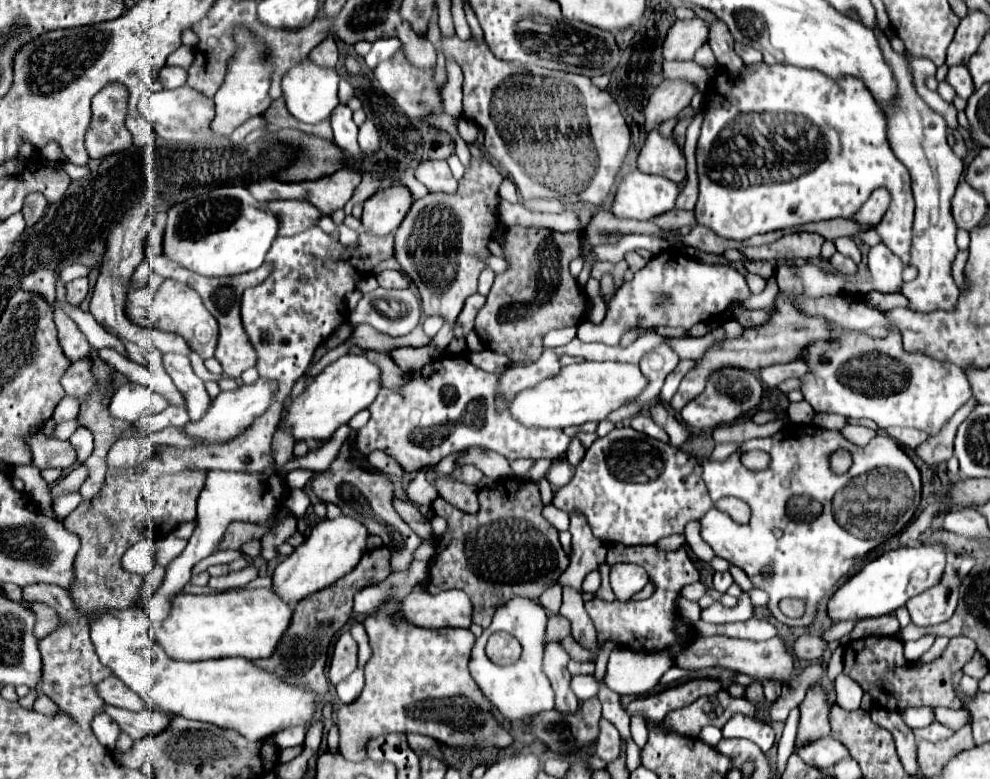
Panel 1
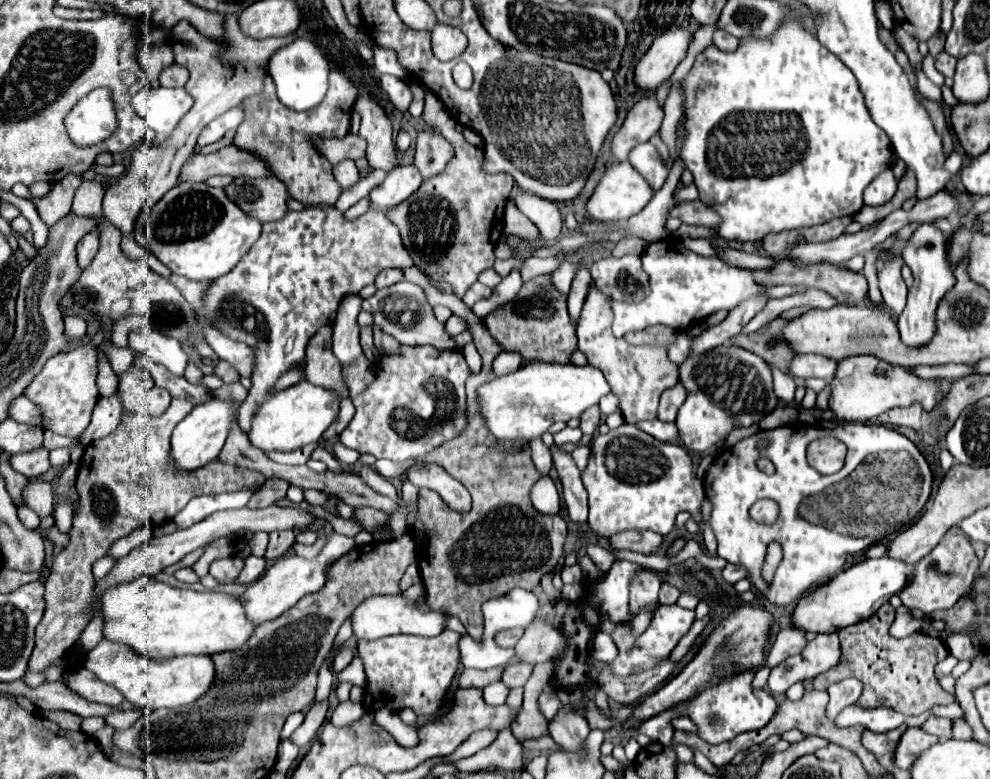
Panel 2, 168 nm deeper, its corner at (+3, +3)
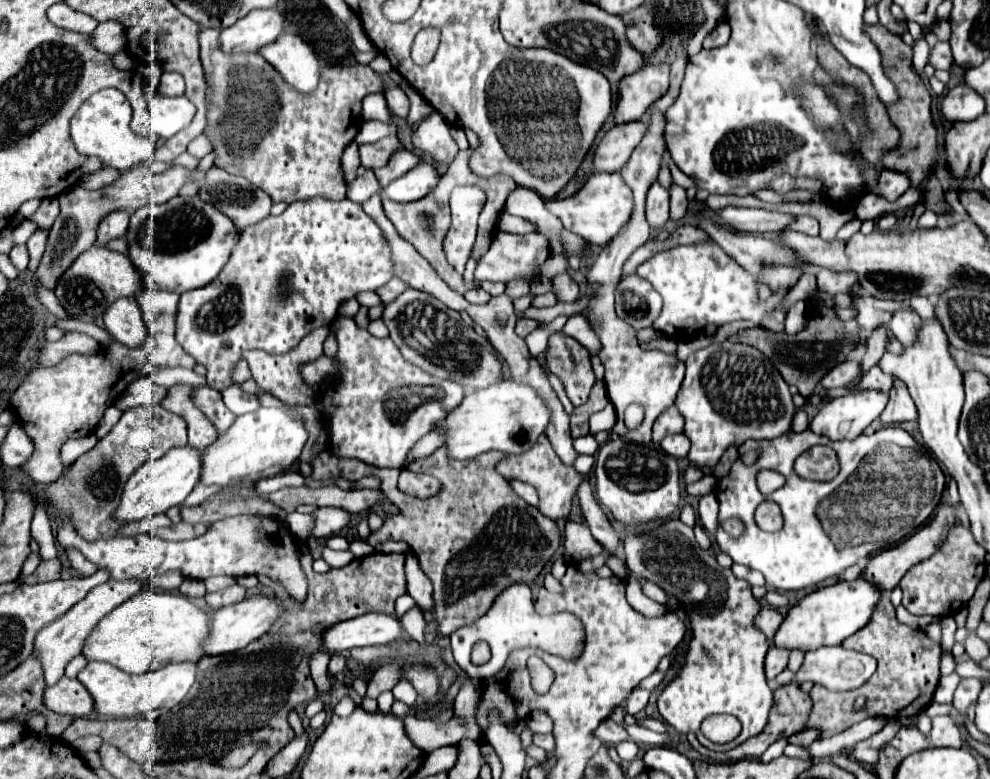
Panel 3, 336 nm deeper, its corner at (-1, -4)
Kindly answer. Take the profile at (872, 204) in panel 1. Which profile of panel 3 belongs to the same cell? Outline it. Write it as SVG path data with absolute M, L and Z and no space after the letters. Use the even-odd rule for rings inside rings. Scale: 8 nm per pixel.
M884 168L880 172L880 180L878 180L878 194L890 202L894 202L898 196L902 196L906 190L910 188L910 178L908 174L896 172L896 170L888 170Z

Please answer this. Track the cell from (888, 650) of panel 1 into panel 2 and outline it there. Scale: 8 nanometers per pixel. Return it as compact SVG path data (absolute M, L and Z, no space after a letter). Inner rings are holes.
M886 603L870 619L840 629L840 643L844 647L844 661L830 671L814 679L814 689L826 689L830 683L846 677L858 677L864 691L858 699L862 707L888 707L902 715L920 715L932 705L952 705L956 697L946 693L934 677L934 667L948 657L948 649L942 639L934 639L926 633L908 635L896 639L888 633L892 625L892 605Z

